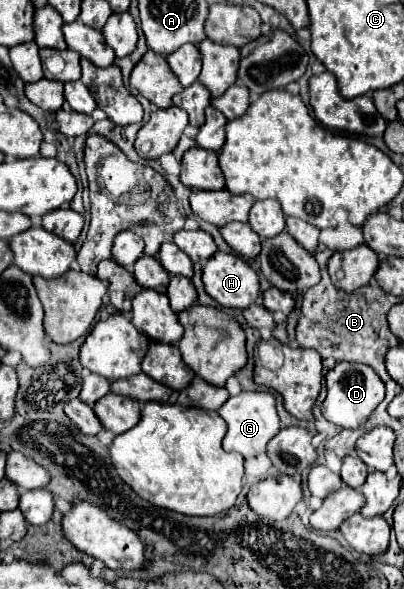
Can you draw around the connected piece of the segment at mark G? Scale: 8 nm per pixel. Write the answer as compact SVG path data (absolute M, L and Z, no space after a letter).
M241 392L233 398L229 398L221 410L219 416L227 422L227 434L223 438L223 448L227 452L239 452L245 458L257 456L265 452L267 442L279 432L279 416L275 410L275 396L269 392Z

